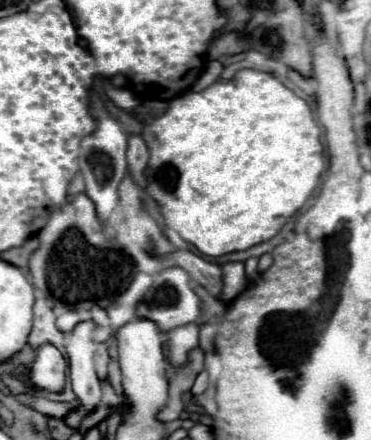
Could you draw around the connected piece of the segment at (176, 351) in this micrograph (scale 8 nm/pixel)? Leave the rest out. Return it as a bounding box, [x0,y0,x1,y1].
[168,325,198,367]

